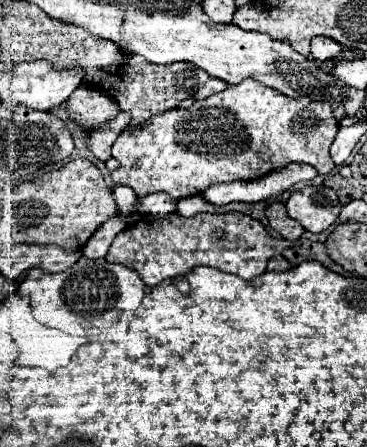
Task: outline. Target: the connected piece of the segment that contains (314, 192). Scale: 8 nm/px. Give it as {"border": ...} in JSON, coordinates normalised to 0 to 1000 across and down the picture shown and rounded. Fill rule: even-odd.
{"border":[[[831,414],[793,432],[777,463],[787,485],[815,494],[831,517],[869,521],[918,499],[929,454],[907,423],[880,414]]]}

